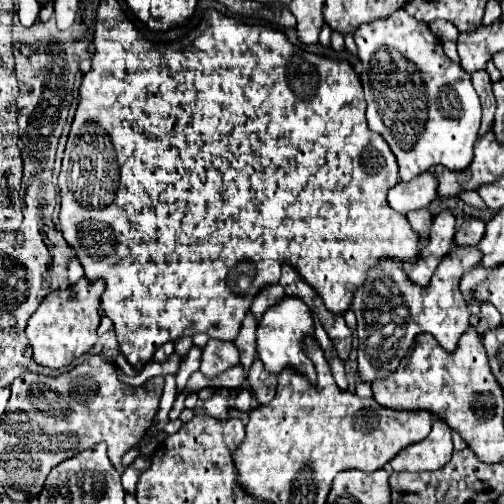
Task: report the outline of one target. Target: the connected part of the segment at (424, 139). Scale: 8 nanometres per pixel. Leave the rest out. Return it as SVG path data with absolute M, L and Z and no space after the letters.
M397 10L387 18L361 24L355 30L355 44L363 62L361 84L367 100L369 128L379 132L391 146L397 156L401 180L407 182L435 164L443 164L451 170L467 168L473 160L473 144L481 128L479 96L471 84L469 72L445 56L441 40L431 32L431 28L409 16L405 10Z

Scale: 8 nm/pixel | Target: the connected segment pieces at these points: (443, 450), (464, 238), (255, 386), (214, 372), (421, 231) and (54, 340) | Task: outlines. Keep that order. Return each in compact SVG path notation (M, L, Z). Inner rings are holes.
M435 418L429 436L421 442L409 444L391 460L391 468L395 472L419 472L419 470L433 470L447 464L453 454L451 442L451 428L445 420Z
M469 218L469 220L465 220L461 226L459 226L459 230L457 230L457 234L455 234L455 244L479 244L481 242L481 238L485 236L485 220L481 220L481 218Z
M257 358L253 362L253 366L249 368L249 376L247 376L253 394L257 396L259 404L267 404L273 396L275 396L275 388L277 388L277 376L267 372L263 362Z
M209 340L203 348L201 358L201 374L207 378L217 378L223 374L231 364L239 362L239 350L233 342L221 342L221 340Z
M419 208L419 210L413 210L413 212L407 212L407 220L411 224L411 228L421 236L421 240L425 242L427 236L429 236L429 228L431 228L431 222L433 222L433 216L425 210L425 208Z
M85 276L69 286L69 288L57 288L51 290L35 314L27 322L27 338L33 348L33 358L41 366L51 368L63 368L77 362L79 356L89 352L93 344L97 342L97 326L101 320L99 306L101 306L101 294L105 292L105 282L95 280L89 282Z

